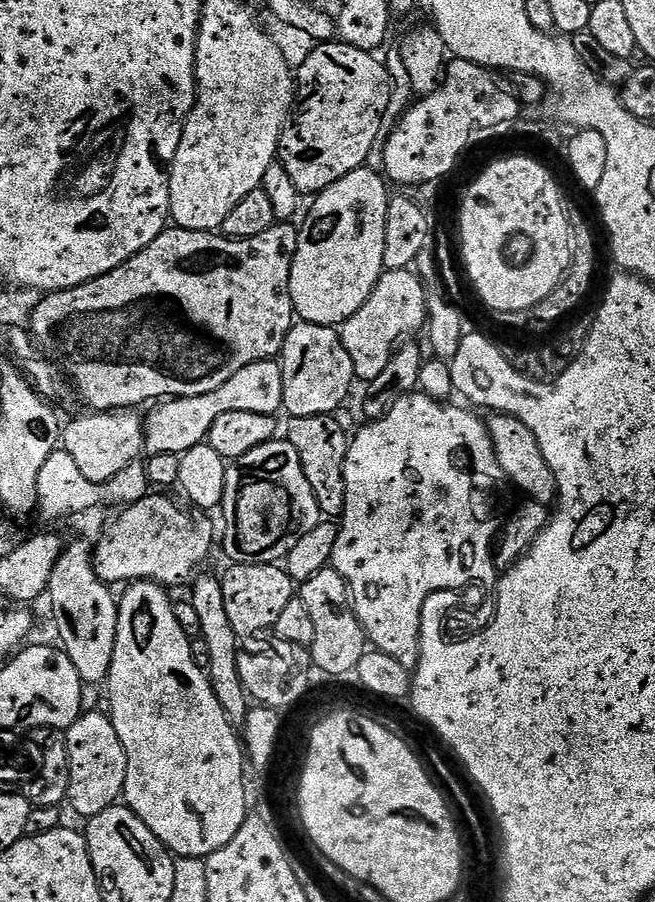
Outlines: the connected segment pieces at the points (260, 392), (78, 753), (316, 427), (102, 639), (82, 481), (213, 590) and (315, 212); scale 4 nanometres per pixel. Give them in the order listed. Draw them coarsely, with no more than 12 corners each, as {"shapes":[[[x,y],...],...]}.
{"shapes":[[[279,361],[244,366],[209,394],[161,401],[147,455],[180,455],[228,413],[277,415]],[[111,715],[66,729],[67,803],[97,816],[124,795],[126,750]],[[335,415],[294,416],[286,438],[321,513],[344,515],[350,443]],[[89,547],[48,583],[59,643],[88,686],[113,664],[119,603]],[[63,448],[38,474],[46,522],[96,508],[125,508],[149,495],[136,461],[91,482]],[[197,575],[190,602],[206,640],[212,689],[228,719],[248,717],[241,641],[221,577]],[[365,166],[313,199],[290,298],[343,324],[384,267],[390,191]]]}

